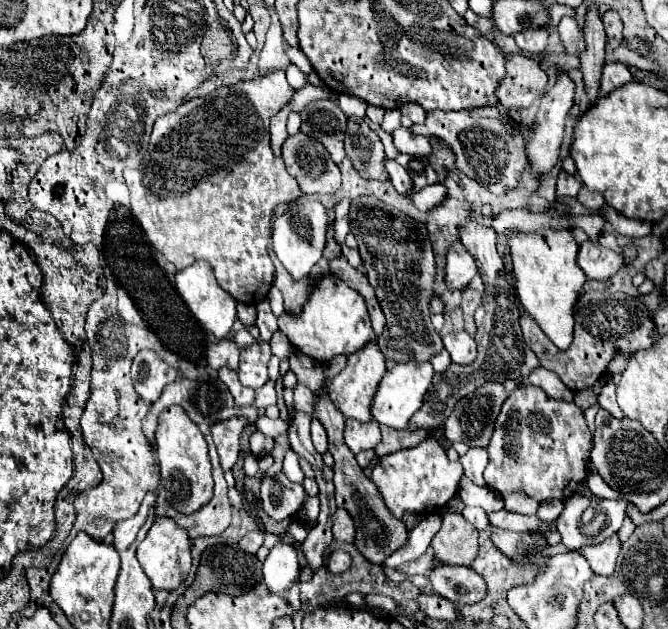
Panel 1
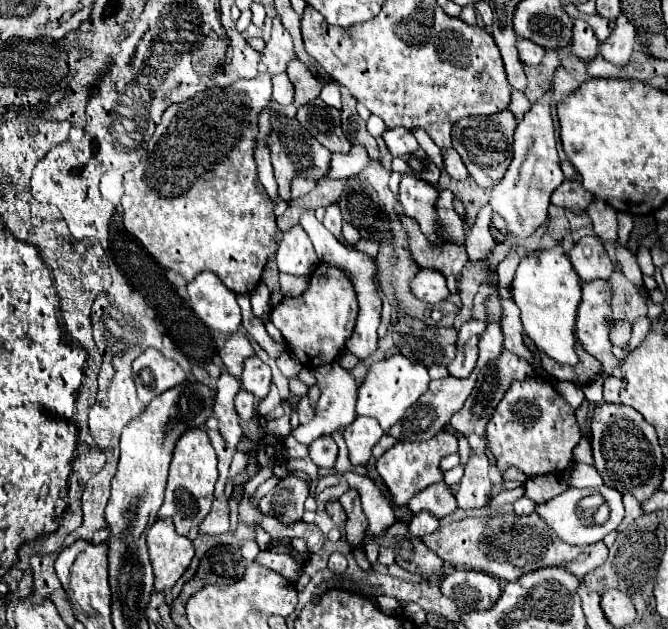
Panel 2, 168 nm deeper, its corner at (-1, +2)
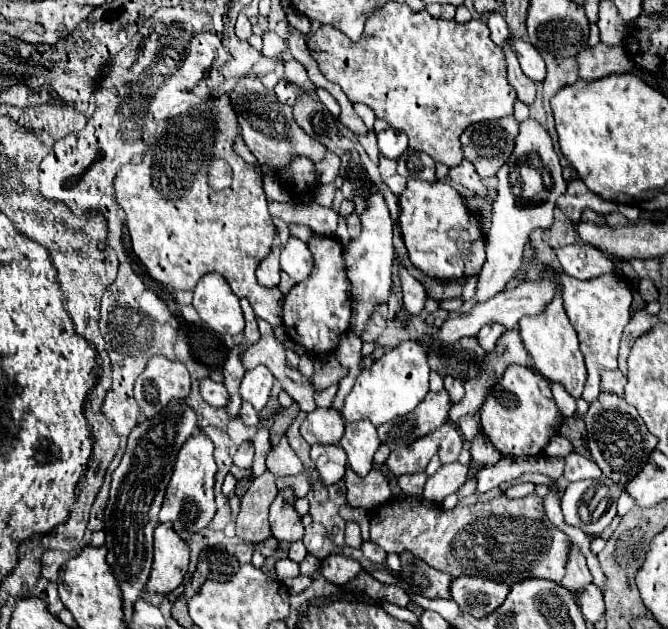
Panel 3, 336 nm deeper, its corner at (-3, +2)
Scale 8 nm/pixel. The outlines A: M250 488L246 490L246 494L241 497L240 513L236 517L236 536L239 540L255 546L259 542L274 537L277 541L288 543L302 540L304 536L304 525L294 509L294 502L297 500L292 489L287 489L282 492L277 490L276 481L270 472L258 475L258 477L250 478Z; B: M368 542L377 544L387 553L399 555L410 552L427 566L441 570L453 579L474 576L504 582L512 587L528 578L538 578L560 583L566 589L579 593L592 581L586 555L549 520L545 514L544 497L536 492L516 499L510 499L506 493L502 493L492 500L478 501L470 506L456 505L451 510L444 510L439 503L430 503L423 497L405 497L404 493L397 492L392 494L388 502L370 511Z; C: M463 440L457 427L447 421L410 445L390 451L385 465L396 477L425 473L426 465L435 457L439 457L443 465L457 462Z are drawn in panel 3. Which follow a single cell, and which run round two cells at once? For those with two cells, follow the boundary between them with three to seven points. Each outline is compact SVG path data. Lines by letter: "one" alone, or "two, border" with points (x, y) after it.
A: two, border (279, 492), (268, 508), (269, 530), (272, 535)
B: two, border (571, 543), (565, 561), (565, 571), (560, 582)
C: one

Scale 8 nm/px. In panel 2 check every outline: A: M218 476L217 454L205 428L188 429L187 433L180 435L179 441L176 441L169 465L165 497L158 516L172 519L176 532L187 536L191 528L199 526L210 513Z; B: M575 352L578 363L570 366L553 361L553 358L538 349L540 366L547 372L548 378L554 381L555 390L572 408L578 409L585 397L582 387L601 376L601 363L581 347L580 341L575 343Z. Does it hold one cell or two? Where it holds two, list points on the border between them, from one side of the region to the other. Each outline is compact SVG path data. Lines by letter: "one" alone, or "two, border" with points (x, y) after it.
A: one
B: two, border (554, 381), (567, 380), (581, 387)

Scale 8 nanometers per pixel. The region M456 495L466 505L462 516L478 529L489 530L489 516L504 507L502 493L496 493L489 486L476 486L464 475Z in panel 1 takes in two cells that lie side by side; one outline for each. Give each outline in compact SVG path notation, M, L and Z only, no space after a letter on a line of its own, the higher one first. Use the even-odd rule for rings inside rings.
M463 475L456 495L466 507L483 509L488 516L504 507L502 493L496 493L489 486L476 486Z
M465 507L462 516L473 524L475 528L489 530L491 528L489 516L483 509L476 509L476 507Z

